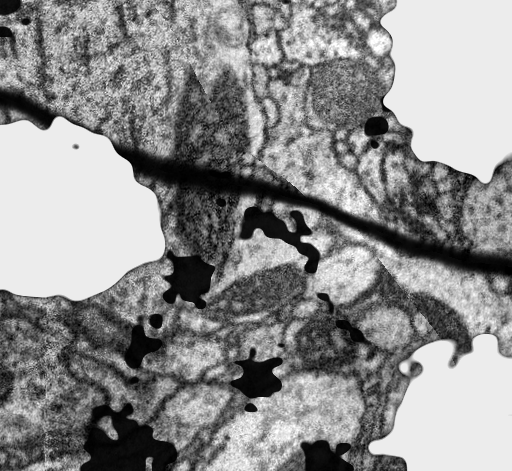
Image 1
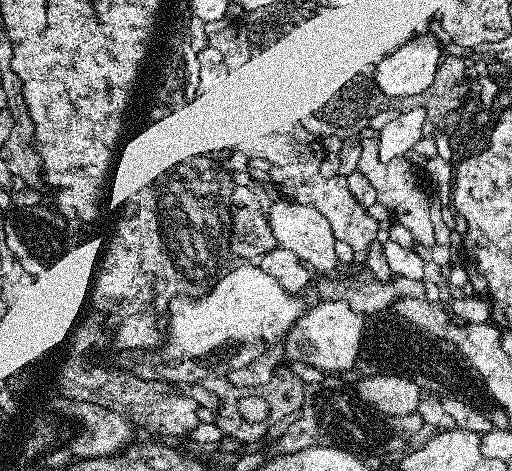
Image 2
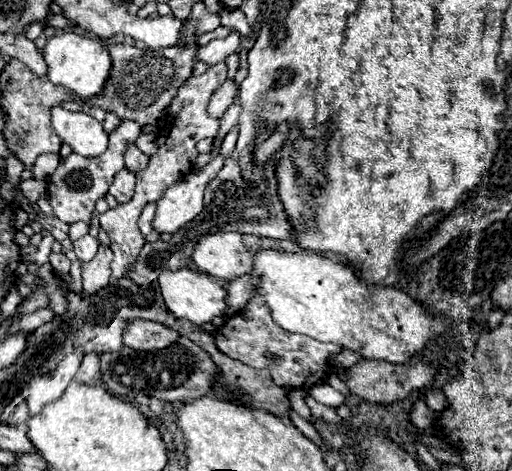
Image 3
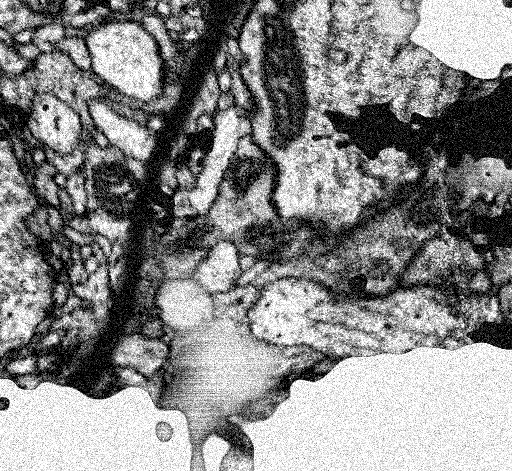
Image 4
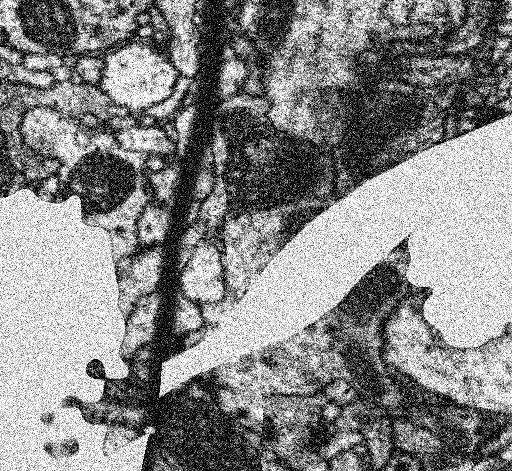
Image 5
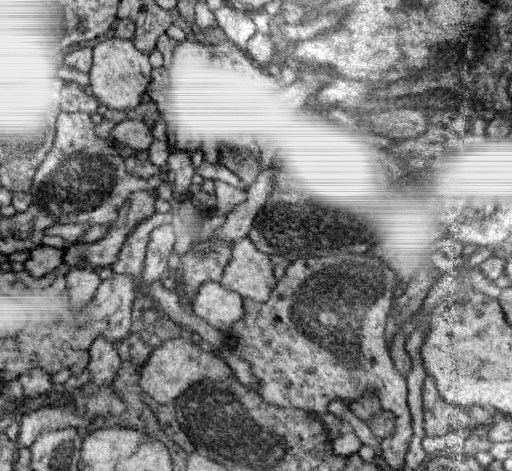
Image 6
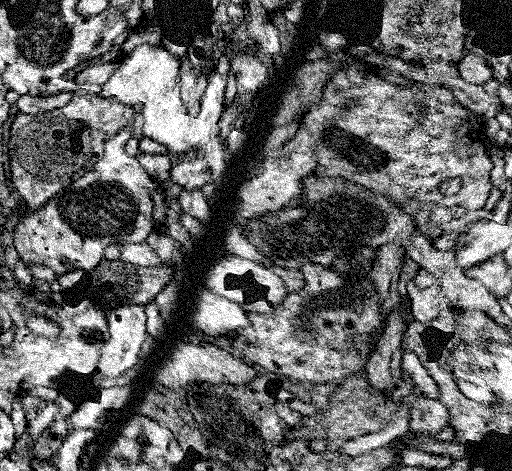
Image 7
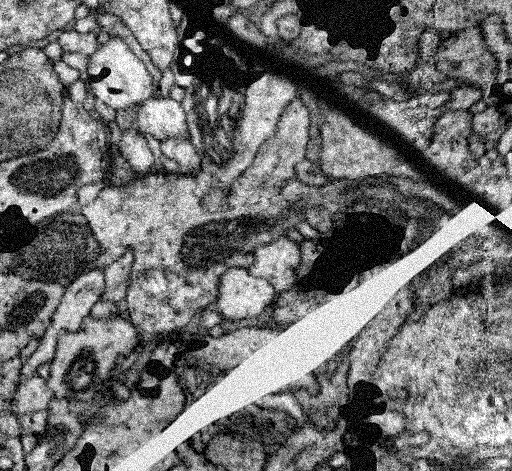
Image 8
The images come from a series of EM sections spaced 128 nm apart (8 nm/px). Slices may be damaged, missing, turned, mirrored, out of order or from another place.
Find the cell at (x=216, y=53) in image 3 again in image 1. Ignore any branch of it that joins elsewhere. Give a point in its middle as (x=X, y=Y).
(x=264, y=50)

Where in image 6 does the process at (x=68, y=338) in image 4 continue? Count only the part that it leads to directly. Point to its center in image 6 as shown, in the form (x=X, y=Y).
(x=55, y=339)

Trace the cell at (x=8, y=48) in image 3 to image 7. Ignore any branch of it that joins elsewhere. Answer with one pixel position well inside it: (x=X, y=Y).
(x=98, y=74)

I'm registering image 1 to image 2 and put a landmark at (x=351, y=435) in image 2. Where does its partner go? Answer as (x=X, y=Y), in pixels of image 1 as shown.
(x=340, y=364)

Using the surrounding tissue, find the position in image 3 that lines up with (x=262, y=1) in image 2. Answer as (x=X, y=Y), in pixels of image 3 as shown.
(x=175, y=41)

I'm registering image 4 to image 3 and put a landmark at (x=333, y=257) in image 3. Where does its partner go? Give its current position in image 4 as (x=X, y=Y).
(x=298, y=268)

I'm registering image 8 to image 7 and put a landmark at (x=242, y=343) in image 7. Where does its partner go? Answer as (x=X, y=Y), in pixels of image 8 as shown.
(x=257, y=317)

